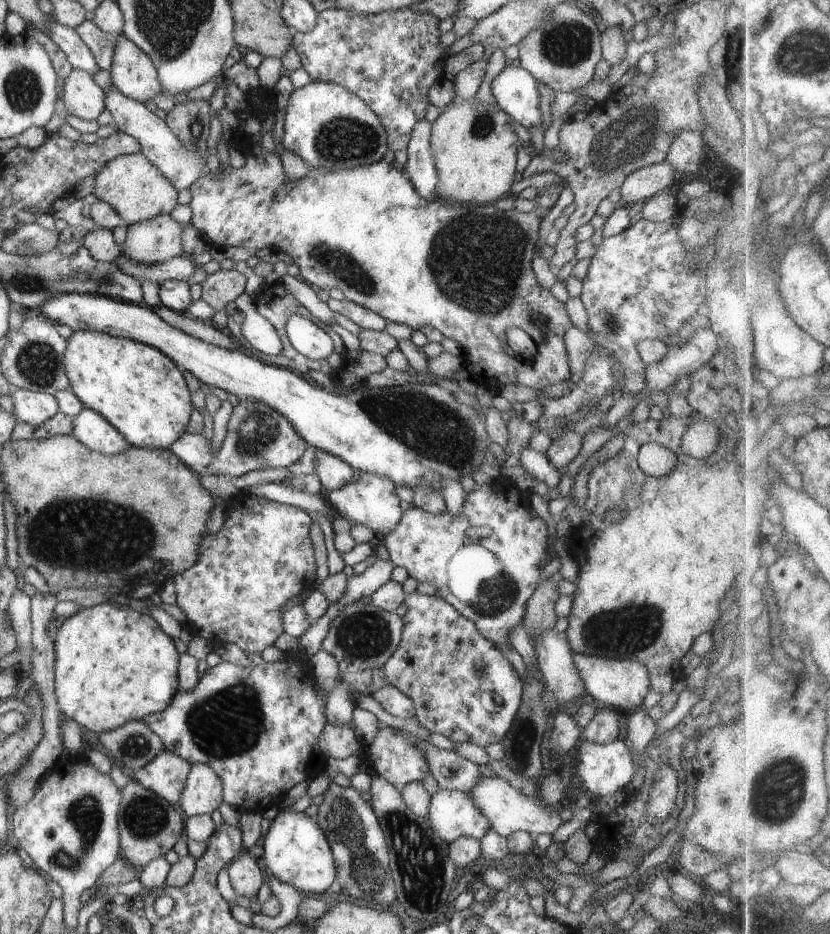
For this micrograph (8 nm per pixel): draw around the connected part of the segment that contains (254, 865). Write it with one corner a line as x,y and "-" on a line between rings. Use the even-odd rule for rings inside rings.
242,851
229,866
229,879
237,896
251,900
266,881
257,854

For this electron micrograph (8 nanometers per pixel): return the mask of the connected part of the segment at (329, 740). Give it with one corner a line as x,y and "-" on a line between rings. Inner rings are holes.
326,723
319,738
319,745
326,757
347,758
362,750
354,726
334,726

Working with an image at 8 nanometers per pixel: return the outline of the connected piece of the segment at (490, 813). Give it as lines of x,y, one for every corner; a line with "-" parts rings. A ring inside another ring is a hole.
482,776
482,780
476,786
472,786
472,790
468,790
466,794
472,796
474,804
488,818
490,828
500,834
502,838
507,839
512,832
516,831
529,832
535,838
539,834
554,834
554,831
563,824
559,811
544,806
538,793
535,796
526,796
524,792
516,790
508,781
500,779
498,776

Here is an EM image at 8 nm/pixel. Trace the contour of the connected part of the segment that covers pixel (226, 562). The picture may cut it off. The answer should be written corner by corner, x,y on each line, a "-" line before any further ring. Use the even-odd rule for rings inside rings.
253,495
242,496
236,500
234,508
230,510
230,515
226,518
223,527
219,532
207,534
204,540
200,542
200,550
198,550
198,560
174,577
174,586
176,592
176,604
185,612
187,616
186,626
189,631
200,638
204,638
213,649
217,649
220,645
236,644
241,650
247,654
262,654
268,646
274,645
274,641
283,633
282,628
282,612
286,608
286,604
294,598
301,595
304,588
316,585
316,558
314,558
314,546
310,539
310,524
312,518
305,510
290,506
288,504
280,504
274,501
266,500
266,498
254,497

